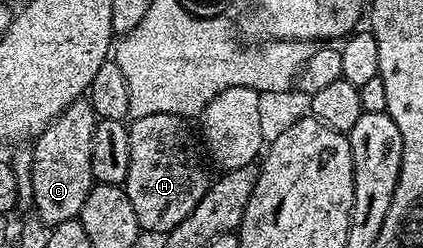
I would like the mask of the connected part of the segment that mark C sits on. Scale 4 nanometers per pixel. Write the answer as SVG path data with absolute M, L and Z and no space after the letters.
M88 98L77 99L55 121L43 129L43 133L38 135L32 144L34 153L33 163L33 183L34 183L34 203L32 210L36 218L42 219L46 227L52 229L57 227L63 221L71 221L78 218L83 209L83 201L87 201L87 193L91 193L95 182L91 173L91 137L95 137L95 129L99 120Z

